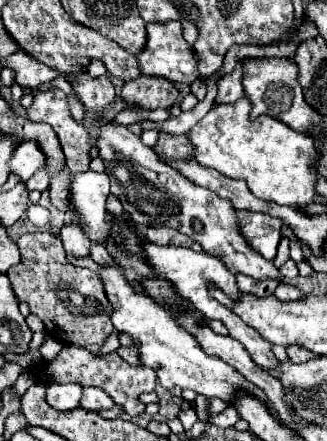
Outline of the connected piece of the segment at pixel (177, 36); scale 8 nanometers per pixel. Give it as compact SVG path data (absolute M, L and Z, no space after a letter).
M169 20L167 24L147 24L147 44L135 56L145 76L163 76L175 84L191 84L199 78L197 62L191 56L191 46L185 42L181 22Z

